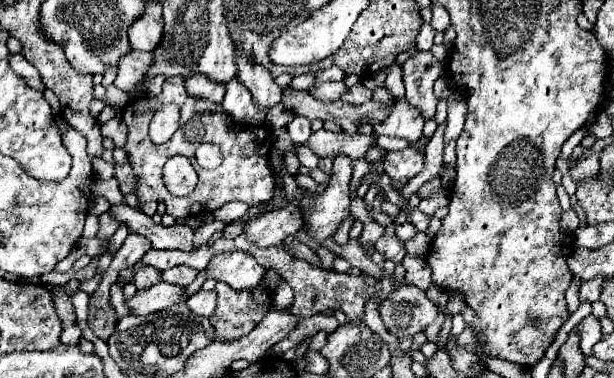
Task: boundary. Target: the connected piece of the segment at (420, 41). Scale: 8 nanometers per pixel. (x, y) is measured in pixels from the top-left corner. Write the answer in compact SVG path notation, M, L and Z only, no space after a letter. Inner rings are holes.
M423 22L417 34L417 50L431 50L433 46L433 38L435 38L435 28L431 26L431 22Z

